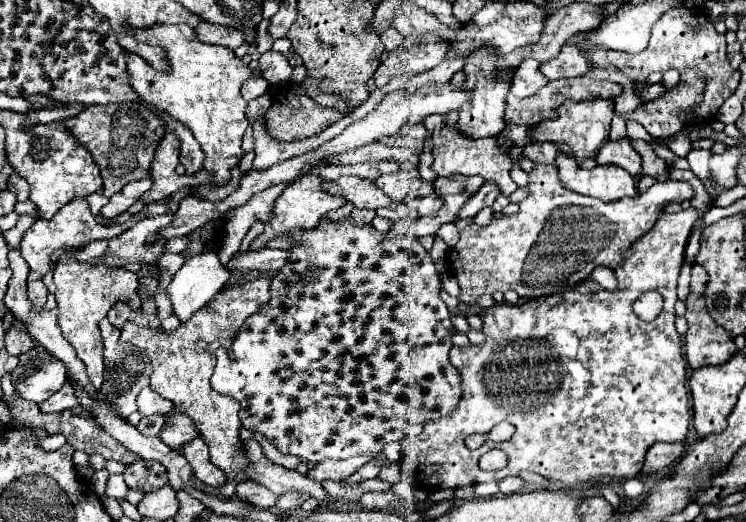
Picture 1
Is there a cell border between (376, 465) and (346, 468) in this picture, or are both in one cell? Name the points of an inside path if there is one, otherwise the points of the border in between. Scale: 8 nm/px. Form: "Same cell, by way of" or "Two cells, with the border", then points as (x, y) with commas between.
Two cells, with the border (343, 481), (347, 480), (350, 476), (352, 476), (352, 474), (355, 474), (360, 468), (362, 468), (364, 464), (367, 464), (372, 460)

